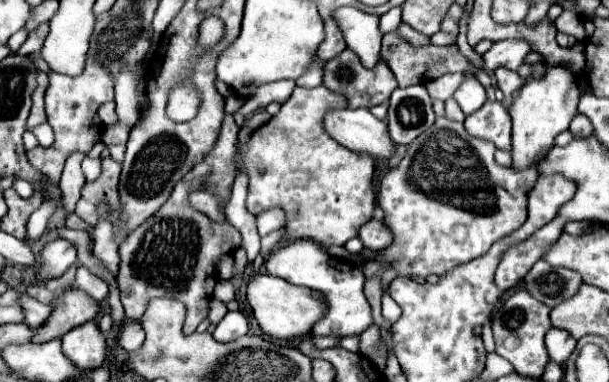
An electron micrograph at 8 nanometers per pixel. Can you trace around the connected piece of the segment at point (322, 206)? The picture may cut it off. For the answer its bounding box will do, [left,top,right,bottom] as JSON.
[236,85,374,247]

